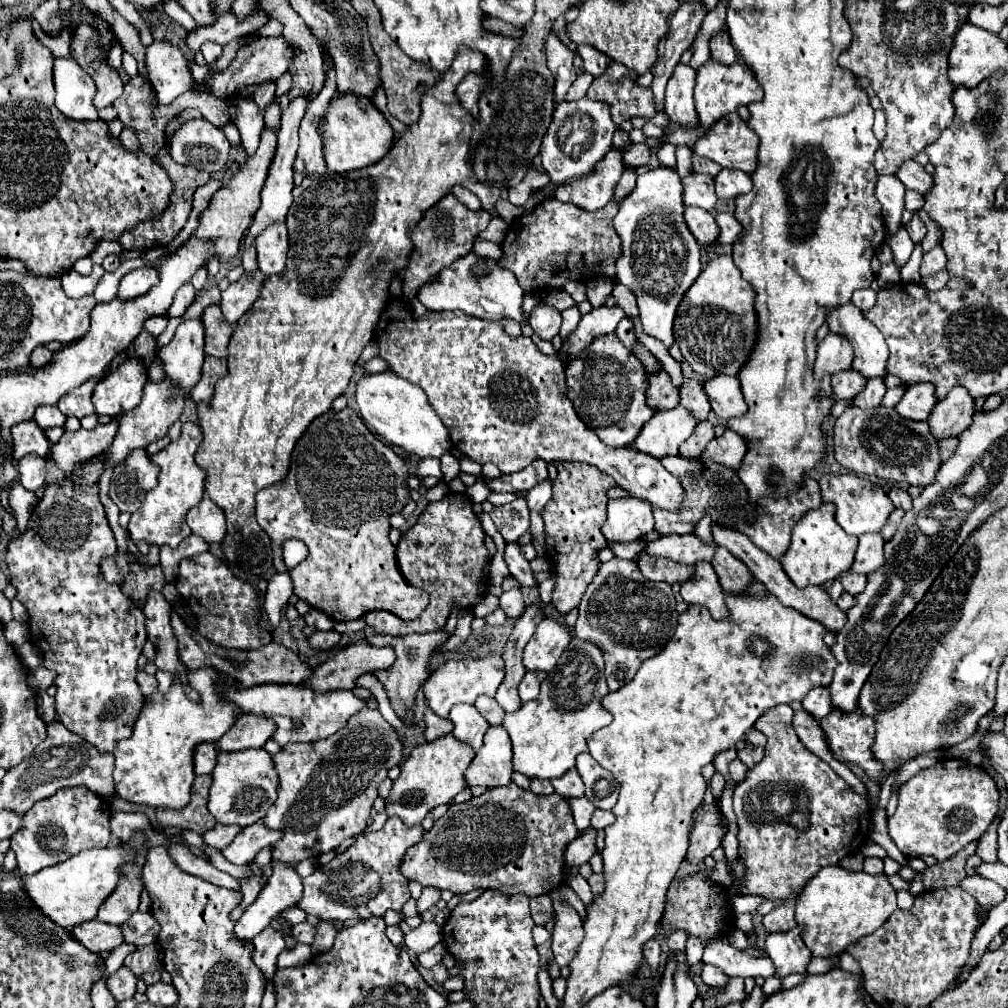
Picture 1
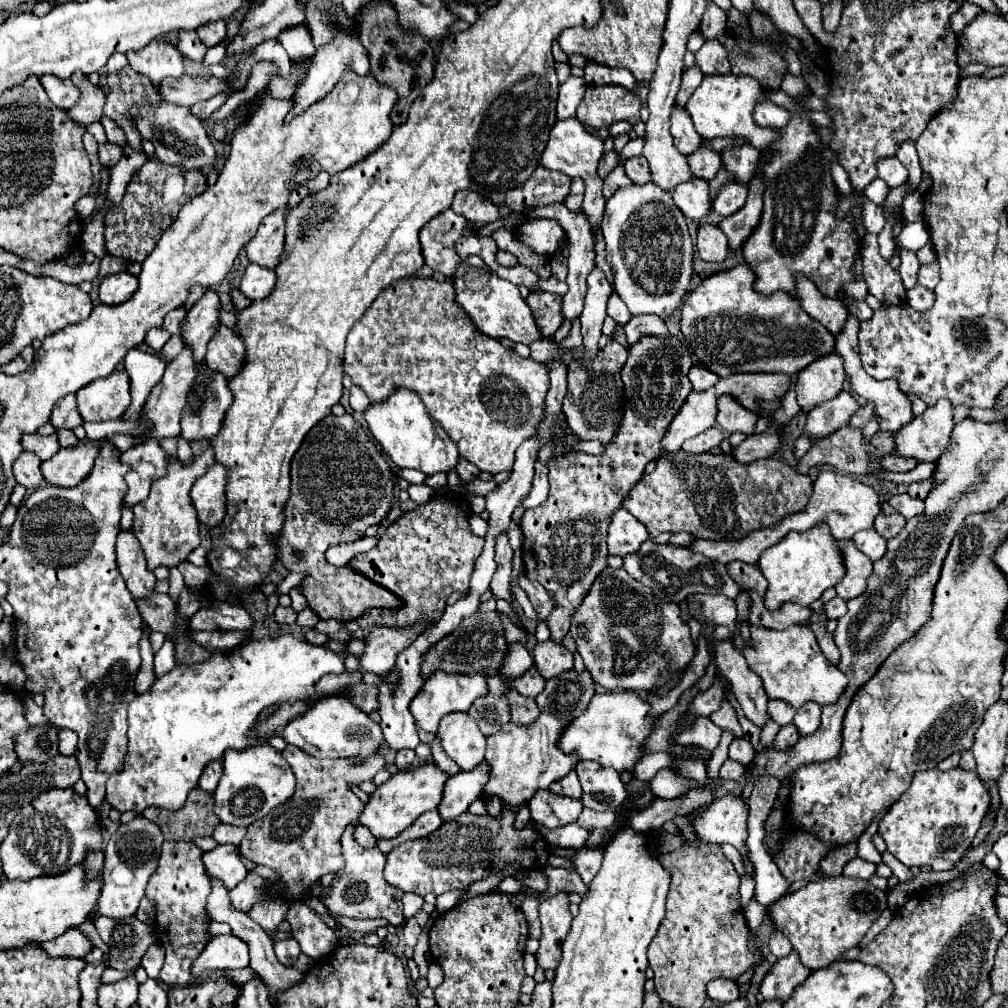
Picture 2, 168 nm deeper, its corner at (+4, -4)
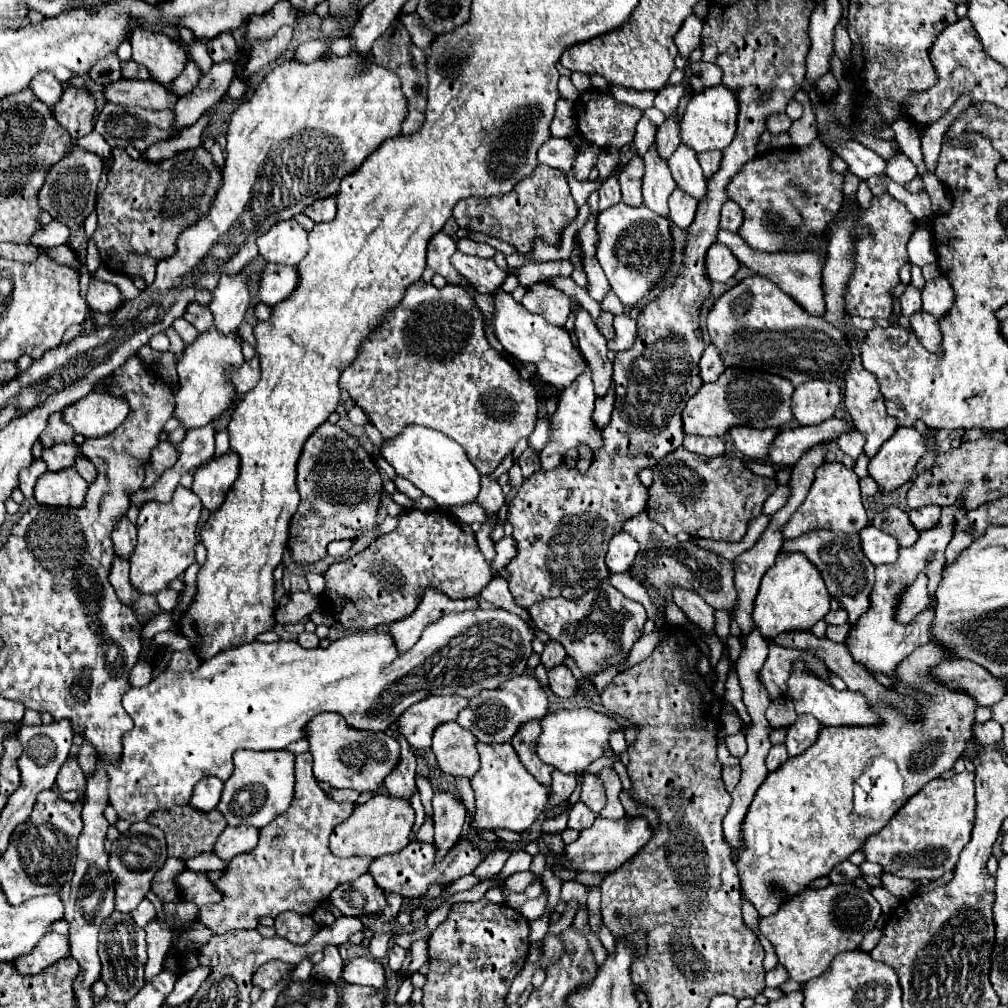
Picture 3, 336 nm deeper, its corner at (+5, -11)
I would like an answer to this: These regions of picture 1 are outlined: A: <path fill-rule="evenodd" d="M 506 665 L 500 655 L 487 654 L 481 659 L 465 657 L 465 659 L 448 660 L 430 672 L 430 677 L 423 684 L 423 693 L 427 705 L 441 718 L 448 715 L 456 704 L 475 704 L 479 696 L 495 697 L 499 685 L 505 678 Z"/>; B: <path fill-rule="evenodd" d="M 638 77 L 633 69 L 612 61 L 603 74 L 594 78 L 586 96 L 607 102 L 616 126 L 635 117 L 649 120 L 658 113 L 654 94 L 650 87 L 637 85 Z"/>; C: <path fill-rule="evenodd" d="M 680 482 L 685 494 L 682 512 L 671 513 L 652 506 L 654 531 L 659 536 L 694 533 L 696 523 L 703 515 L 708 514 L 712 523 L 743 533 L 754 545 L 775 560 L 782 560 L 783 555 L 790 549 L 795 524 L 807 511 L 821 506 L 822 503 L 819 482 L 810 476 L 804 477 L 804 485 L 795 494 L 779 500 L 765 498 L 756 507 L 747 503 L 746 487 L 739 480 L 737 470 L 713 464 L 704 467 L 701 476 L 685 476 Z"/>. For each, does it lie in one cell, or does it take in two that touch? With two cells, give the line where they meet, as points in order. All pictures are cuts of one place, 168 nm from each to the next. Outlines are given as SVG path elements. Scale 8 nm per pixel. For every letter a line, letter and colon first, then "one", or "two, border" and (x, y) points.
A: one
B: one
C: one

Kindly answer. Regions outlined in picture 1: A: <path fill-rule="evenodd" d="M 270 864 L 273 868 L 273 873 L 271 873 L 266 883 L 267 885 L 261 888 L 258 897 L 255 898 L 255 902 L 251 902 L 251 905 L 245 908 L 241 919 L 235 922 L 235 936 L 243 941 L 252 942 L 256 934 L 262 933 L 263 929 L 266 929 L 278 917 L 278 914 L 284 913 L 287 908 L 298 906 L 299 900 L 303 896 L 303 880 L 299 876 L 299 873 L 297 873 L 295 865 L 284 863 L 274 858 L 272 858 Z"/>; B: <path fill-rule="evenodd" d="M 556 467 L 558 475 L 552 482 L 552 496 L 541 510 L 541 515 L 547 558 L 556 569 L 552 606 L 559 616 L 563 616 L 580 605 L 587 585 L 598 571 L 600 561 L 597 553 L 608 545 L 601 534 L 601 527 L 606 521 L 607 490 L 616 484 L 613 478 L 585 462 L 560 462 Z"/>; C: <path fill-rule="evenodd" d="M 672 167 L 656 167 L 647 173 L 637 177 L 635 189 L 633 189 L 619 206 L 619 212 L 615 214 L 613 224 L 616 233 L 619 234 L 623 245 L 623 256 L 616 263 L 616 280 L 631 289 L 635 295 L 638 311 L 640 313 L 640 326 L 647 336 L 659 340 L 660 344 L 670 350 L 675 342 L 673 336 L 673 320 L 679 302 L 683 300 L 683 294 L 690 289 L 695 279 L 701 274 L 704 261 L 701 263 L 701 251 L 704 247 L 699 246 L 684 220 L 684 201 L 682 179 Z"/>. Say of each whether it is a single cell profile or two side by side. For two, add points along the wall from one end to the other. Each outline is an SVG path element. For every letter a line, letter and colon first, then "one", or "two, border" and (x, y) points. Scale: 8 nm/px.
A: one
B: one
C: one

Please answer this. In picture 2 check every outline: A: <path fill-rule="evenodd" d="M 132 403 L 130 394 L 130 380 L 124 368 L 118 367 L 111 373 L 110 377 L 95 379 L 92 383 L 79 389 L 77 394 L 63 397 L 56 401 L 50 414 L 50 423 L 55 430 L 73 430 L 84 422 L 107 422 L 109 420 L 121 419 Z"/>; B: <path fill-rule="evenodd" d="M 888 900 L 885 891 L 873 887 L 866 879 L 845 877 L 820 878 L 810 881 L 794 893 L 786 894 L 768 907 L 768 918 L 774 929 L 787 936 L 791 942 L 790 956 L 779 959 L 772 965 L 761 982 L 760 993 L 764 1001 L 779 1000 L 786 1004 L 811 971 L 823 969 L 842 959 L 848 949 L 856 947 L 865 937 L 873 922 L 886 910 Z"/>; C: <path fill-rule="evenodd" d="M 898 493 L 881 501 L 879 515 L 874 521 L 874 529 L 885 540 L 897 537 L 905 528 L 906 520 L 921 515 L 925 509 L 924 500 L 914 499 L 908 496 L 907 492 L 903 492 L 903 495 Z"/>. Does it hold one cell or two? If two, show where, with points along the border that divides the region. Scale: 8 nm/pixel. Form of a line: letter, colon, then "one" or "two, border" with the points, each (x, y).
A: two, border (76, 394), (76, 408), (84, 421)
B: two, border (792, 950), (795, 951), (798, 960), (811, 970)
C: two, border (886, 499), (896, 510), (905, 520)

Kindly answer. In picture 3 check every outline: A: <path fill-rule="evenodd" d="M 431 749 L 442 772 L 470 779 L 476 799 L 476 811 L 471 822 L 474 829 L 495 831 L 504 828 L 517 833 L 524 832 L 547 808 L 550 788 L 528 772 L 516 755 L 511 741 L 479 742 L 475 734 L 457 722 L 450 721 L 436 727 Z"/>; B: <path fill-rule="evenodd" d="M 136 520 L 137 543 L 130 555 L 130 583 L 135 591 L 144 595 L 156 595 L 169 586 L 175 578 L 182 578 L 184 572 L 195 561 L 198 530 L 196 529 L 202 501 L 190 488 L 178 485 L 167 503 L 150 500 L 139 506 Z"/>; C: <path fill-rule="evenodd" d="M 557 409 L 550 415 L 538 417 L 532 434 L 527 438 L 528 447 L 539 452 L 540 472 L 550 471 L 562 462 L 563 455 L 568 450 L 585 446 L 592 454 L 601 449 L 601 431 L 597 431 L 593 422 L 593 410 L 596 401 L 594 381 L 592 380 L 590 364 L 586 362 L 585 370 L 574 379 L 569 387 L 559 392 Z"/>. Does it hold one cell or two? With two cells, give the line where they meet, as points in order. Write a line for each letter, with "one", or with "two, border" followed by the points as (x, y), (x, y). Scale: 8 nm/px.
A: two, border (477, 741), (476, 749), (479, 765), (470, 779)
B: one
C: two, border (551, 415), (549, 438), (546, 441), (546, 445), (539, 452)

